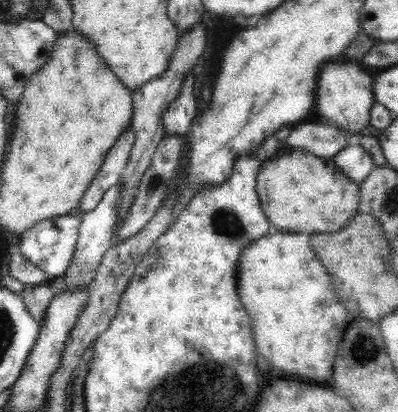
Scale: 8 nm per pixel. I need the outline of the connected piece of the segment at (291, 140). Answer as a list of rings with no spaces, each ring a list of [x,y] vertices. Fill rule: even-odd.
[[[301,122],[280,142],[281,152],[303,150],[318,158],[333,158],[352,142],[337,126]]]

